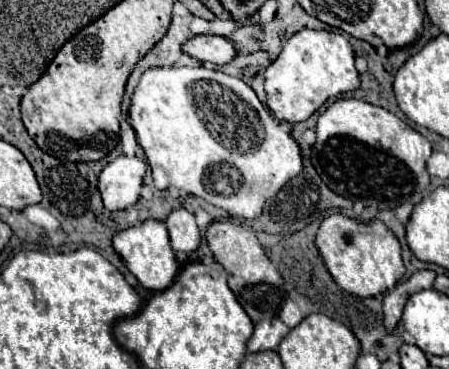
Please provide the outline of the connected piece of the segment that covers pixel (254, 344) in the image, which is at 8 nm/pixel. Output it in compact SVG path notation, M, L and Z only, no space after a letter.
M273 317L271 321L261 321L255 325L255 333L247 343L247 351L257 353L257 351L267 351L267 349L277 349L279 341L287 333L289 333L289 327L279 317Z

